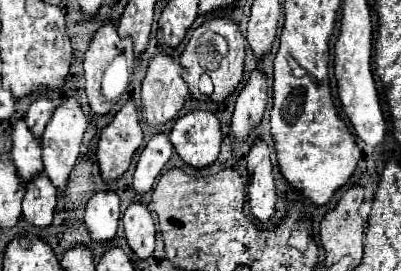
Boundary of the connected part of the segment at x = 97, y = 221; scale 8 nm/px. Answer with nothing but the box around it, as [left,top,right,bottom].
[85,191,119,243]

